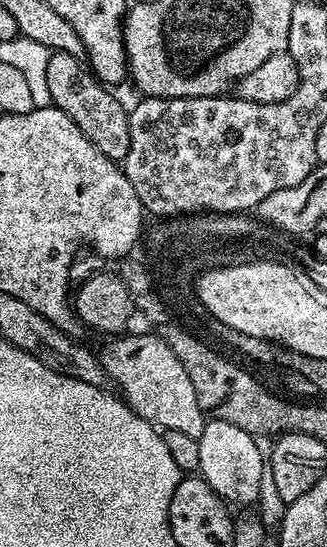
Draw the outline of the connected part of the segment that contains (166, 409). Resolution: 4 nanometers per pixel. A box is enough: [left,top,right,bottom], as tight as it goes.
[100,334,208,440]

